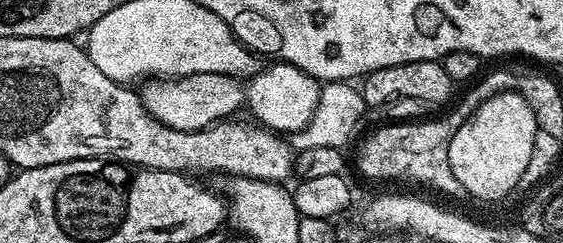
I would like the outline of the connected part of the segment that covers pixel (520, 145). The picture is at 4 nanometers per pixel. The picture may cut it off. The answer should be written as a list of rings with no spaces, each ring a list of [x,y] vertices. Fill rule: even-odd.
[[[505,89],[505,98],[493,98],[489,106],[481,106],[481,114],[457,134],[457,142],[453,142],[453,170],[457,170],[457,178],[473,194],[481,194],[481,204],[507,197],[523,182],[537,131],[537,117],[529,101],[516,90]]]

